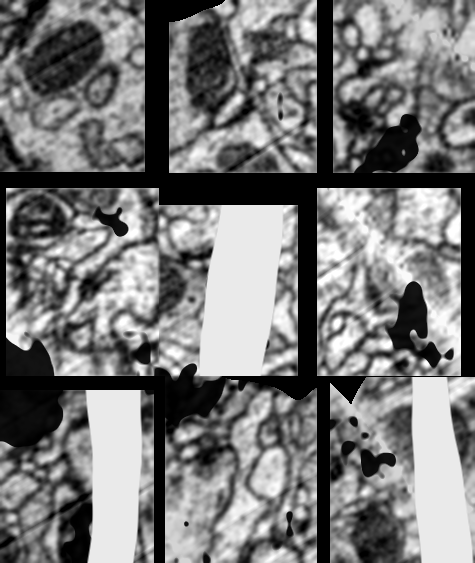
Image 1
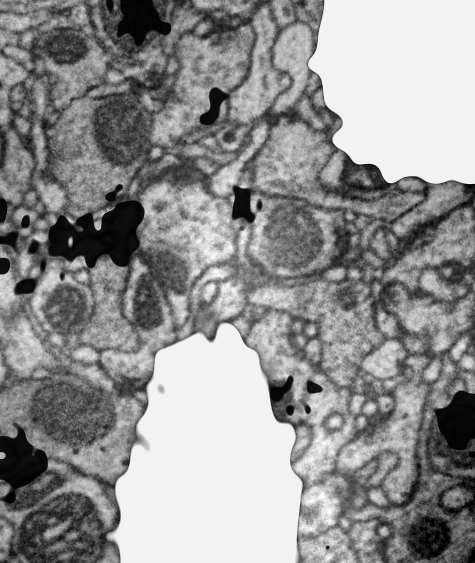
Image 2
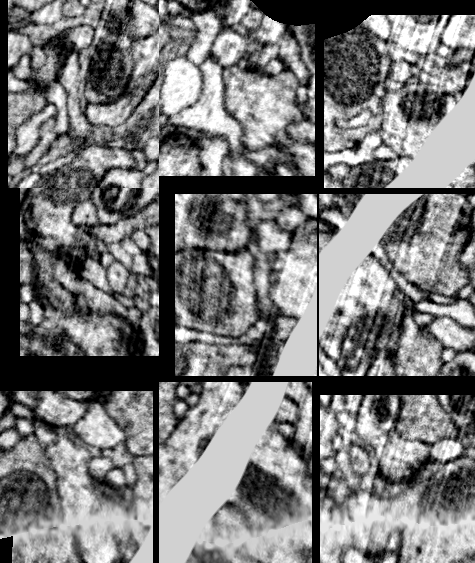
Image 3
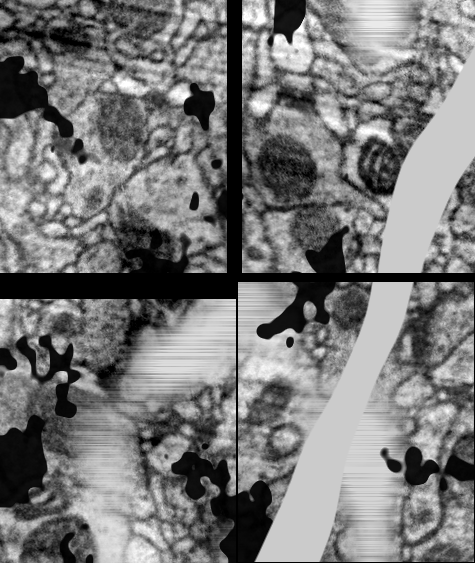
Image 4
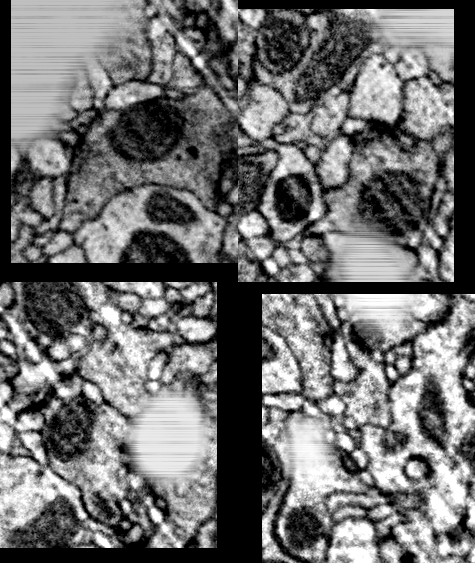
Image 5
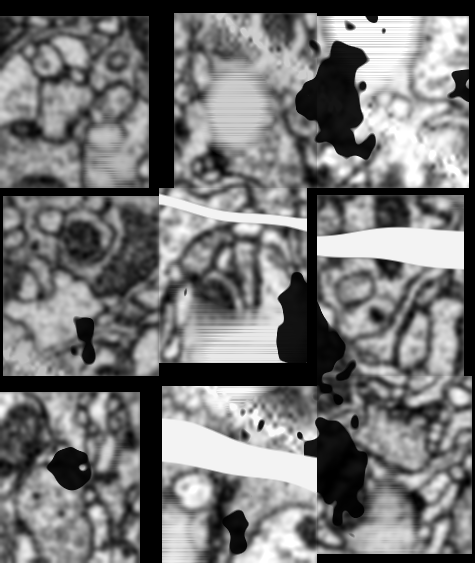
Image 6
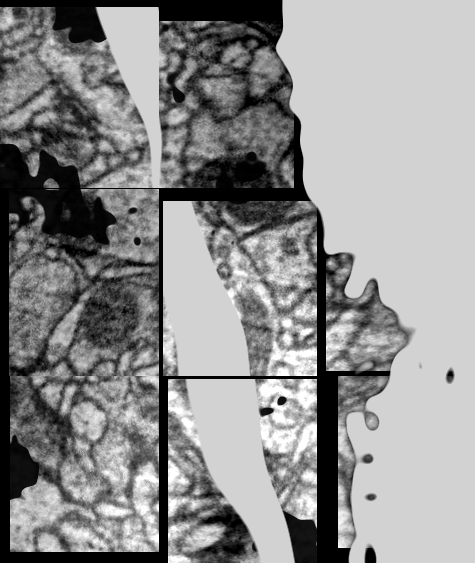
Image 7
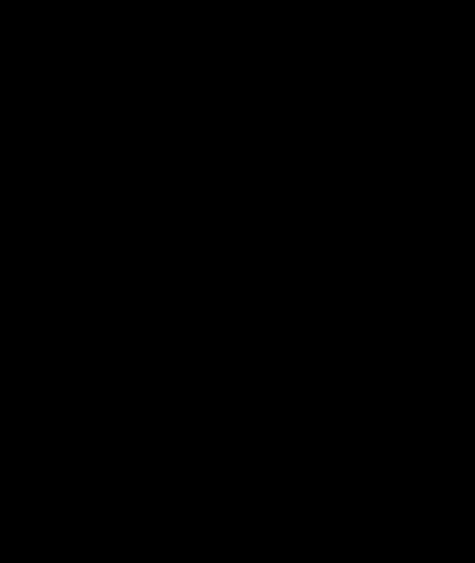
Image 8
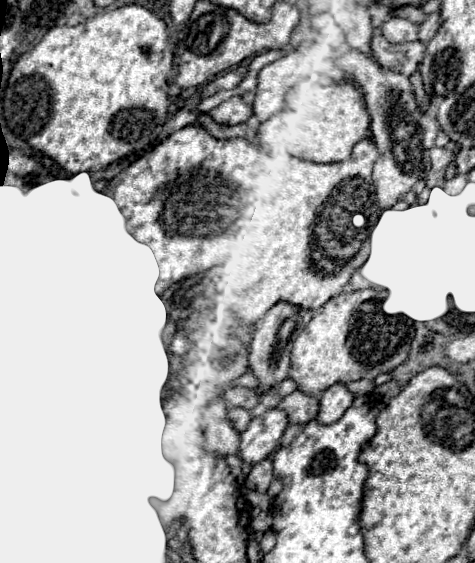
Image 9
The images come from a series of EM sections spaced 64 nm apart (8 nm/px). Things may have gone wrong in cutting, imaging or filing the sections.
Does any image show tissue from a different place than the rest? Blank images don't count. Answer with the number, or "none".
9

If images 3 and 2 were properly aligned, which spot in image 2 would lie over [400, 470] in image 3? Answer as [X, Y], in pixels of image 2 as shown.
[132, 377]

